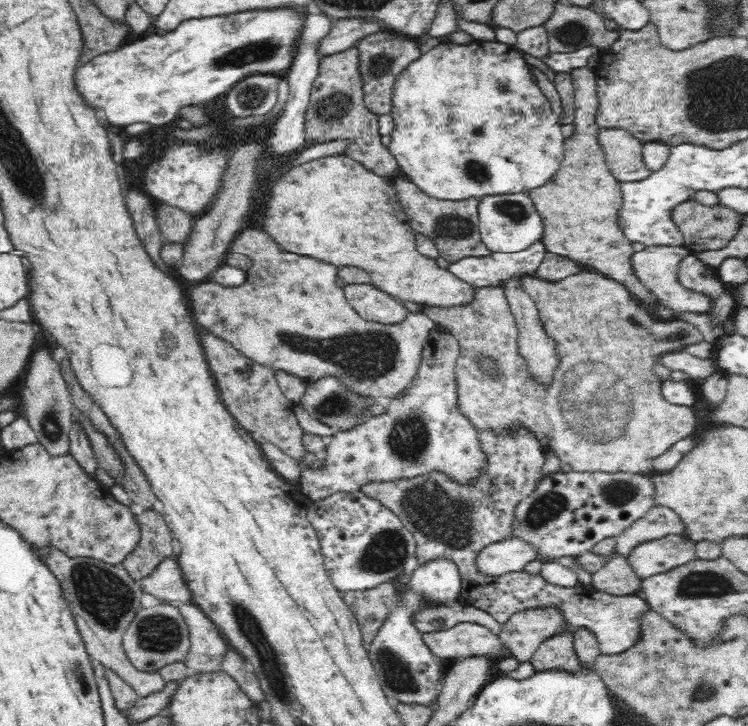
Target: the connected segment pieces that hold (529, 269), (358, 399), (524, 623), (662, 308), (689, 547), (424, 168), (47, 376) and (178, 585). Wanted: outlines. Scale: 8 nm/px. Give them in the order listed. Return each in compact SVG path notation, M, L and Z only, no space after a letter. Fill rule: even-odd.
M542 241L532 243L527 250L503 254L491 253L489 256L462 258L456 263L450 263L449 268L454 276L474 289L484 287L502 287L514 276L533 275L544 261L547 248Z
M324 376L324 378L318 378L314 384L308 384L304 396L299 400L299 405L310 416L328 426L338 427L338 430L342 431L360 424L363 419L361 416L372 403L374 399L350 392L335 376Z
M536 607L512 613L498 634L508 656L519 663L528 662L539 644L560 633L566 619L558 607Z
M649 246L642 252L636 252L633 255L634 273L640 279L640 283L646 285L650 293L656 297L656 302L652 307L649 304L646 311L654 318L658 318L662 322L670 322L676 320L680 313L683 312L700 312L708 313L712 307L710 297L699 292L694 292L684 288L678 282L677 274L683 259L686 259L690 252L683 246Z
M666 535L637 544L623 562L644 580L696 559L694 546L695 542L686 535Z
M472 40L467 45L455 45L454 43L438 44L430 48L428 52L423 52L418 60L410 62L402 74L394 82L394 92L392 92L392 121L394 121L394 130L392 130L391 142L388 146L392 156L396 159L400 172L408 177L417 188L420 188L427 196L432 196L439 200L467 200L480 199L486 196L512 193L529 193L534 188L542 187L550 180L562 159L565 152L565 138L562 135L561 125L558 117L552 111L548 98L540 91L540 88L532 80L530 69L531 61L513 46L498 42L486 42Z
M49 347L38 348L29 358L24 388L21 391L21 404L24 416L36 433L37 442L52 456L69 453L69 432L72 422L73 402L68 385L60 371L60 362L54 359Z
M166 557L158 566L141 580L141 590L151 594L162 602L178 604L191 600L181 568L175 557Z

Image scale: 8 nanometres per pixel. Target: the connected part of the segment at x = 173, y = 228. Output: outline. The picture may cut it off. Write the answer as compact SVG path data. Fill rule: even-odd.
M156 204L155 215L165 241L184 245L195 224L193 216L186 215L186 212L176 207L162 204Z

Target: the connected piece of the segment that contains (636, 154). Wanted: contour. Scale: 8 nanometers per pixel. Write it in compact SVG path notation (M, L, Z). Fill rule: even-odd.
M600 128L597 141L609 171L621 183L638 182L652 173L642 162L644 143L628 131Z

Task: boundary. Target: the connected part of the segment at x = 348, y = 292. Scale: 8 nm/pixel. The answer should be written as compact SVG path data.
M346 284L342 290L350 306L363 320L390 325L407 320L409 311L402 302L372 284Z

